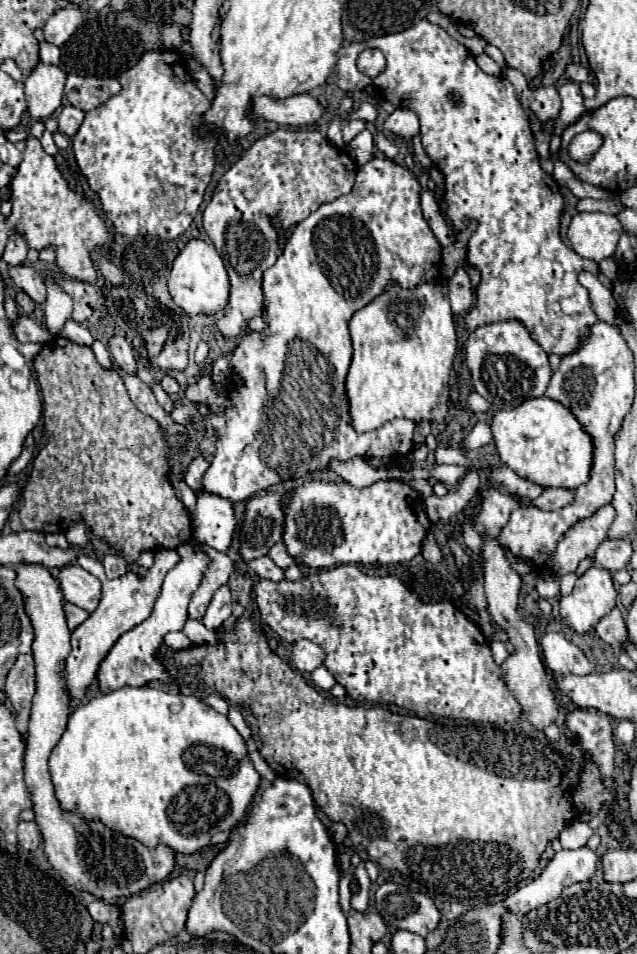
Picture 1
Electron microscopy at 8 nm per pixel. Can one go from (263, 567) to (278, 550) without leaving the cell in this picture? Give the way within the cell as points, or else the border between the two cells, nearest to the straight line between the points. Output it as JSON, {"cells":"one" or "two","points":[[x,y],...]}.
{"cells":"two","points":[[268,555],[269,558],[271,558],[271,560],[273,560],[273,562],[275,562],[277,566],[279,566],[279,568],[283,569]]}

